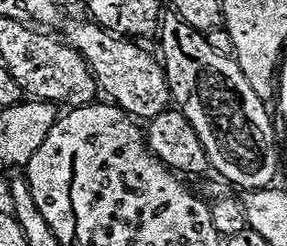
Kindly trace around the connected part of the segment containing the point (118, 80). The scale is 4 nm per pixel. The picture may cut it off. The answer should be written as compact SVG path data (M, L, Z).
M91 20L70 23L65 28L64 34L63 37L68 45L73 46L88 63L88 69L92 71L97 87L103 93L105 90L112 97L109 99L125 114L136 120L140 120L139 118L147 120L169 109L170 102L166 97L168 80L165 77L154 78L138 65L146 54L145 51L136 47L139 45L123 36L115 36L103 30Z

